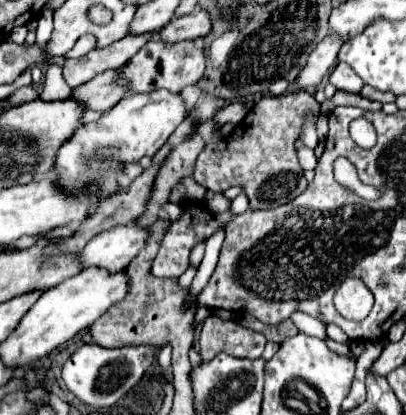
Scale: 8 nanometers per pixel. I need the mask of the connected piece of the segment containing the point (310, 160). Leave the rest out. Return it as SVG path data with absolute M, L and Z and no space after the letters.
M297 140L297 156L299 163L304 171L314 170L317 158L313 149L307 148L301 140Z

